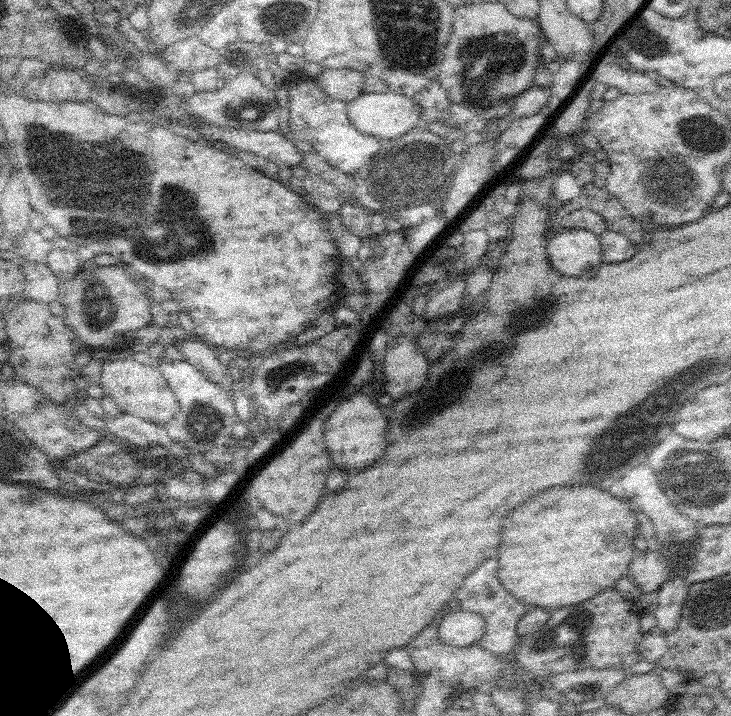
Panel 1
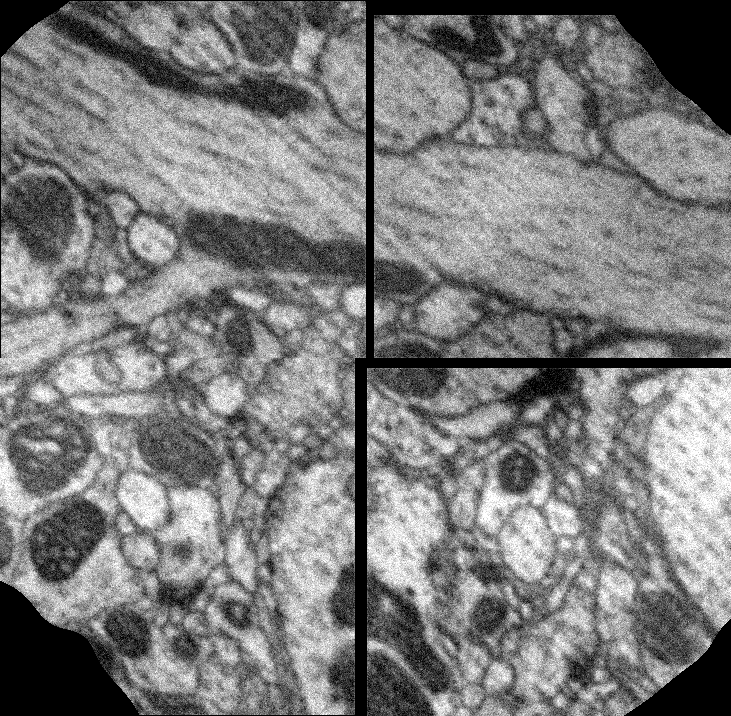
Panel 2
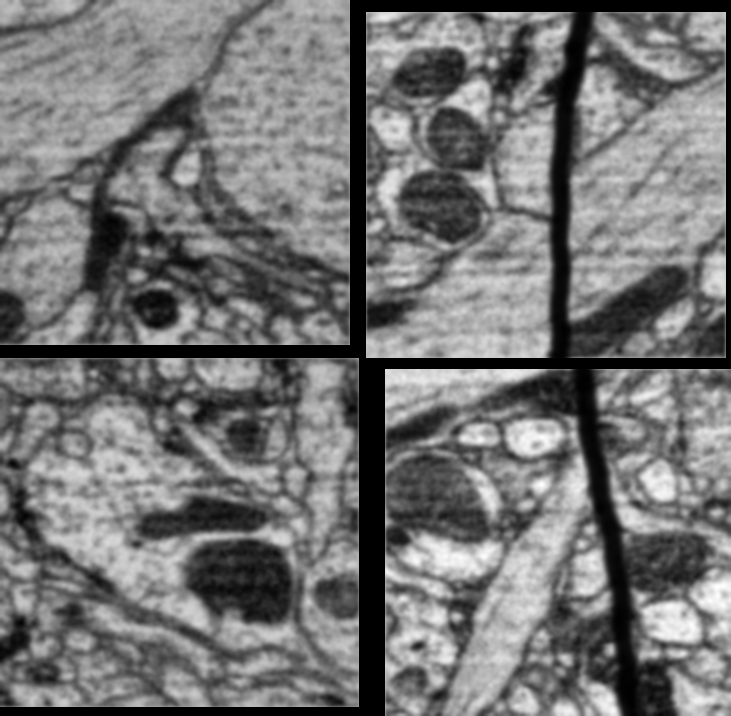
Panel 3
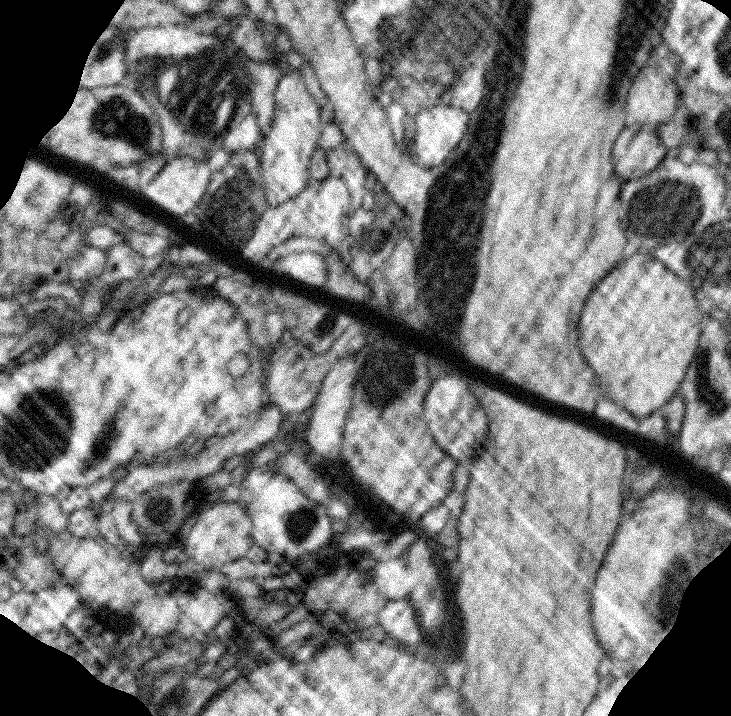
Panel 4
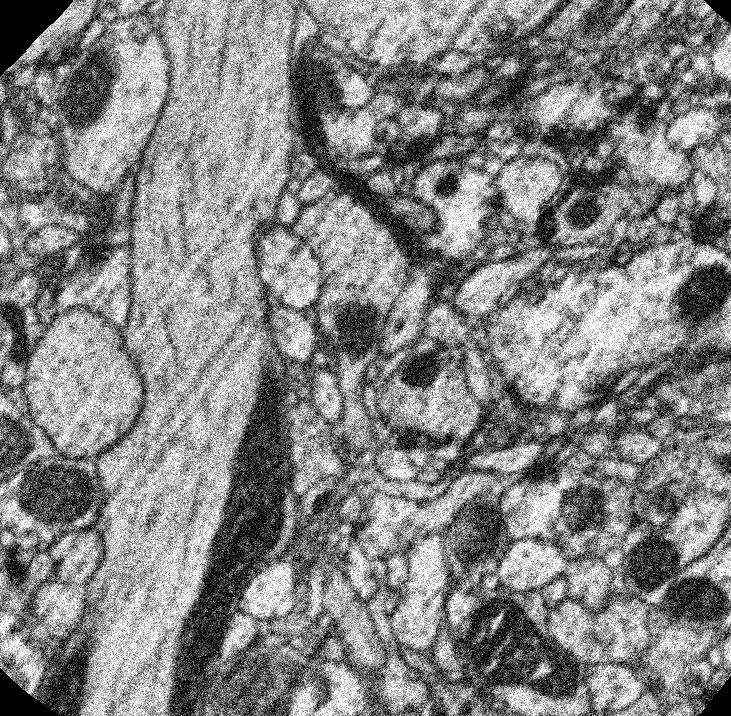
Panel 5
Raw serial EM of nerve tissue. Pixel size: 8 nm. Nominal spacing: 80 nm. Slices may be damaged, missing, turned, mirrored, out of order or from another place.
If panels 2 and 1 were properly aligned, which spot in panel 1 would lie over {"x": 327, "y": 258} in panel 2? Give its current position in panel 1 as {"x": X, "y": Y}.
{"x": 458, "y": 378}

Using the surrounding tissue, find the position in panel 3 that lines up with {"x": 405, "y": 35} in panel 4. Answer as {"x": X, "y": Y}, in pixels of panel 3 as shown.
{"x": 466, "y": 521}

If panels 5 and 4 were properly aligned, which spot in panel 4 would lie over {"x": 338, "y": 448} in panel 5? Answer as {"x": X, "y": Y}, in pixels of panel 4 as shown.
{"x": 373, "y": 291}

